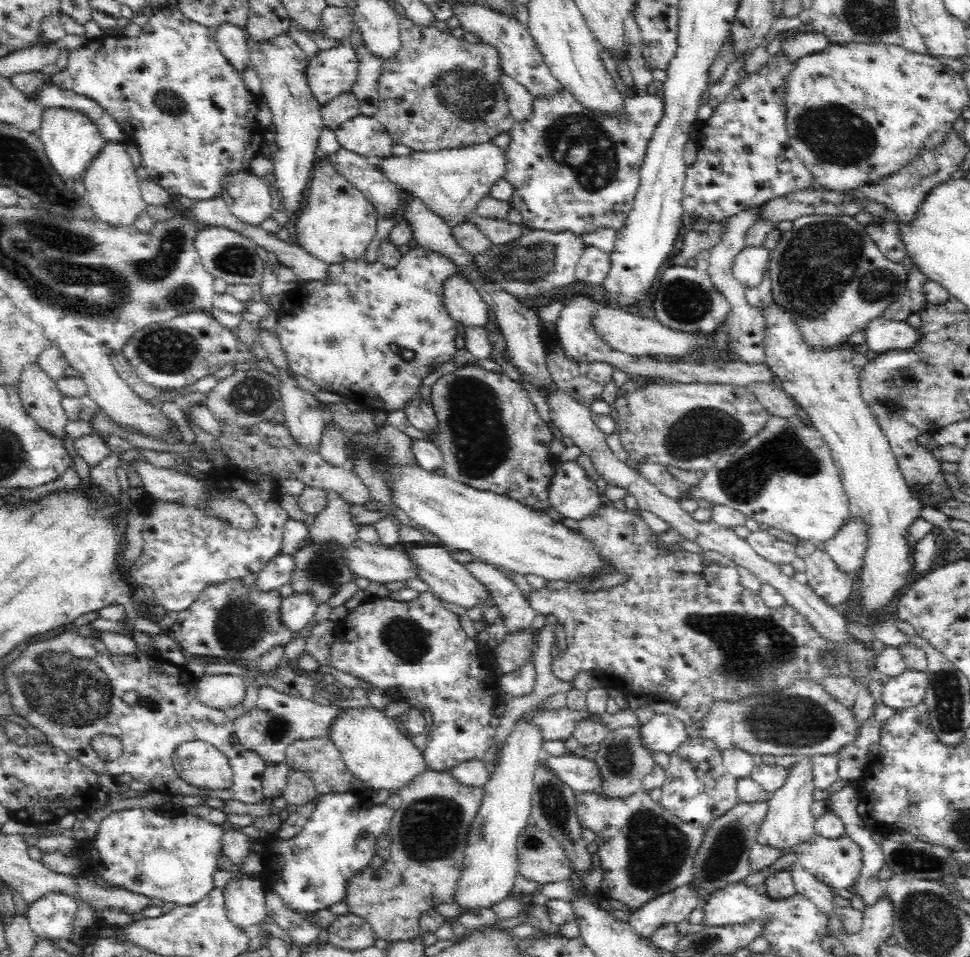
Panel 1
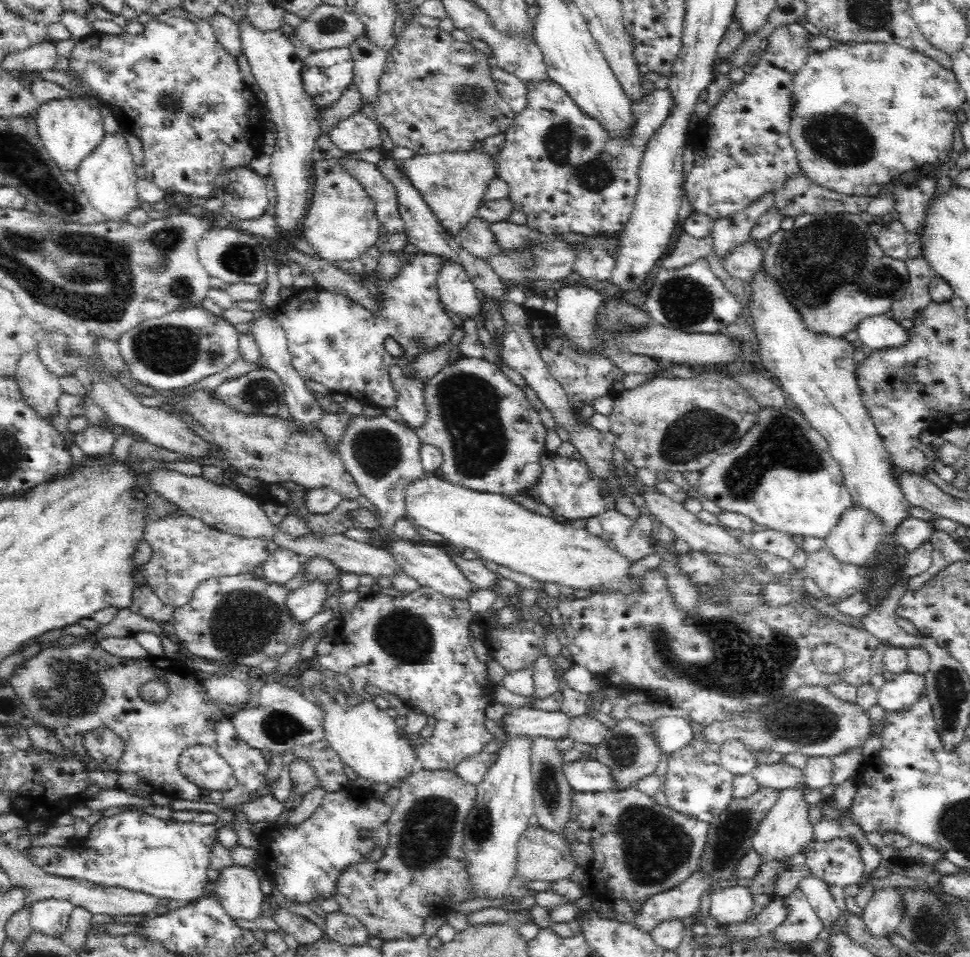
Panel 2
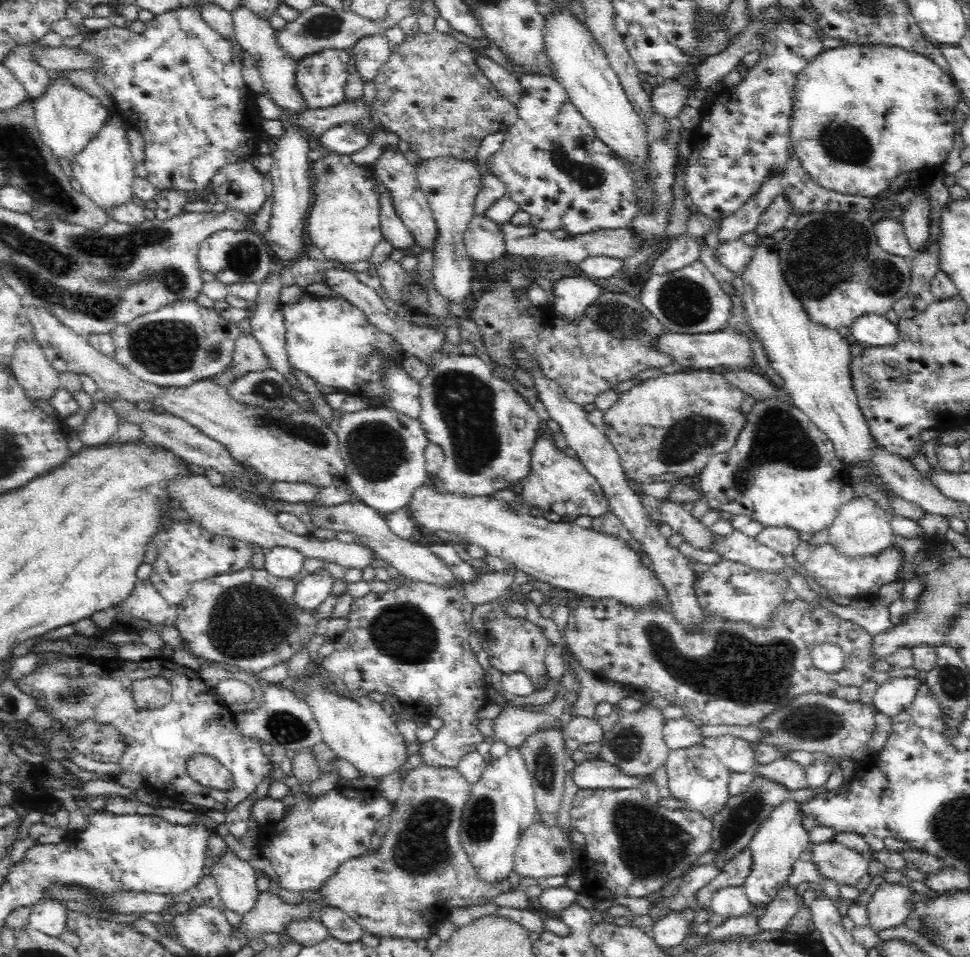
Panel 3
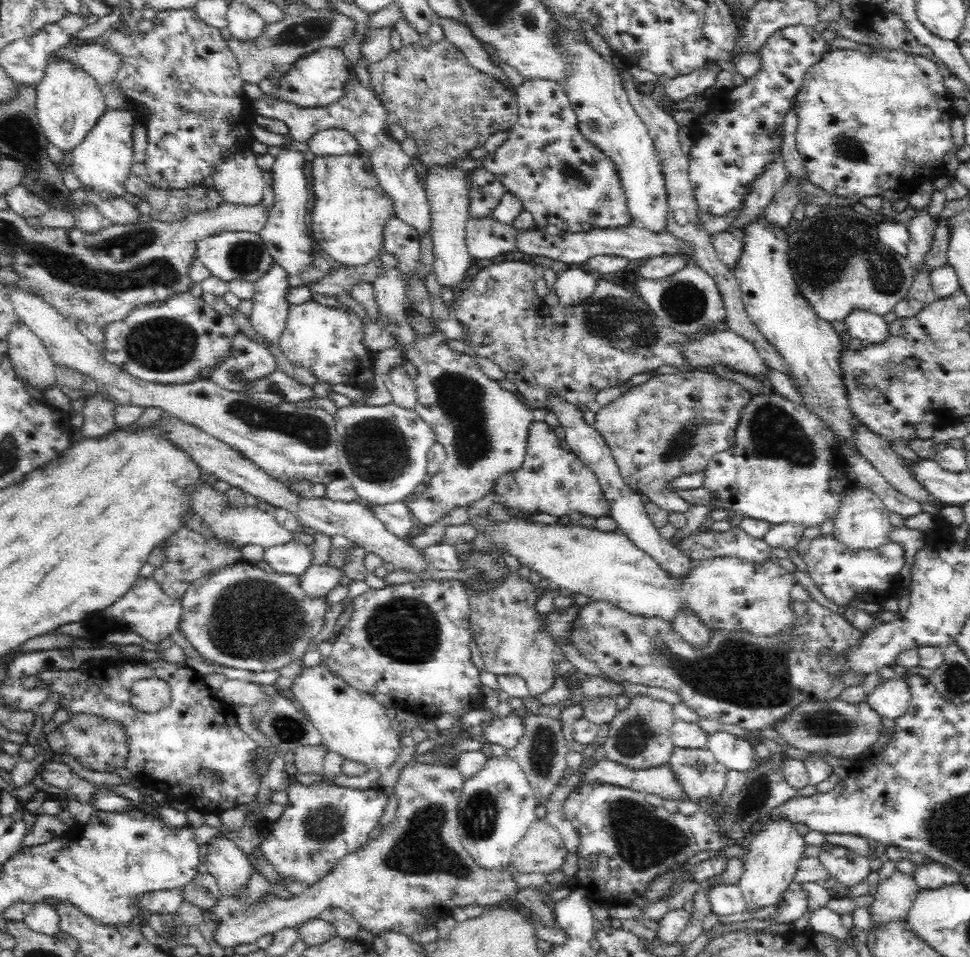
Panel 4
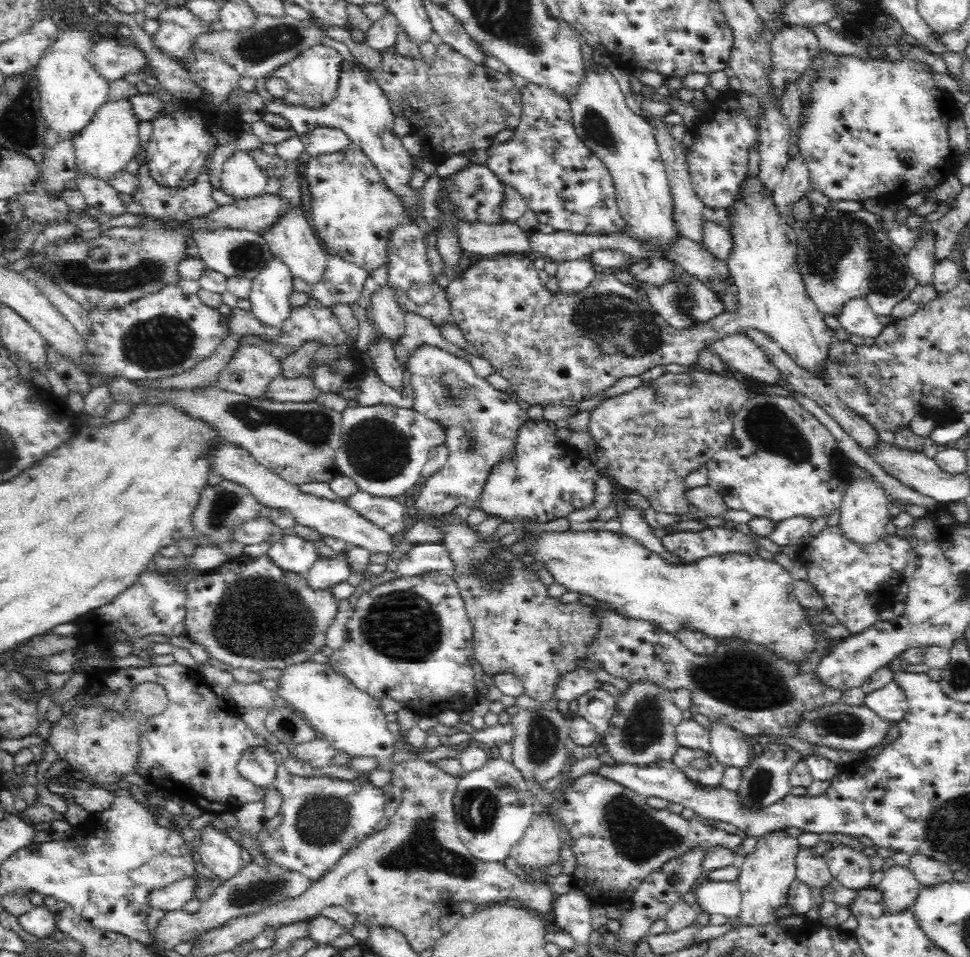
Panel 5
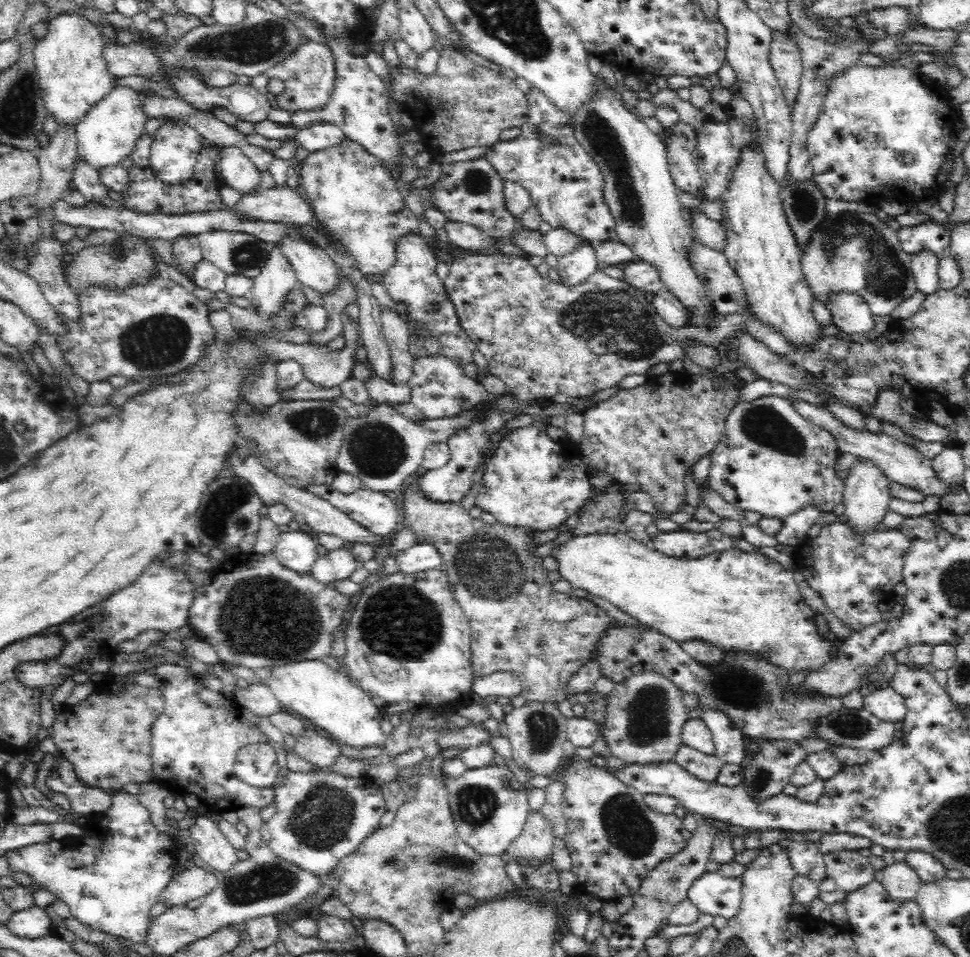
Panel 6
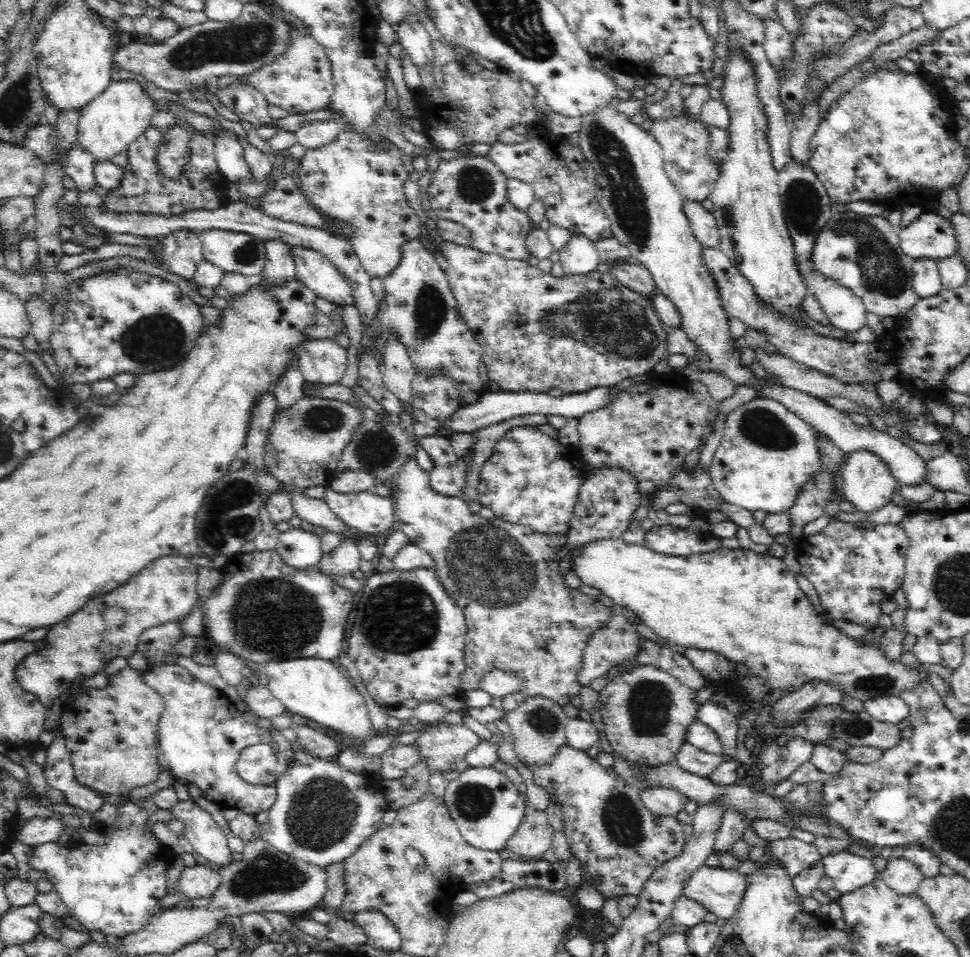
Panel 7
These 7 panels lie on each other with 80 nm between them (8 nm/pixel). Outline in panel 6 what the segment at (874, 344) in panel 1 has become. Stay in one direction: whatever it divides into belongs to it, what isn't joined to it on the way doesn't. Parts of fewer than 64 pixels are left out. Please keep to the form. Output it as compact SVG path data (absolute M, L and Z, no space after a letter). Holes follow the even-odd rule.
M836 294L827 306L832 320L840 331L848 334L868 334L874 330L874 315L859 294Z

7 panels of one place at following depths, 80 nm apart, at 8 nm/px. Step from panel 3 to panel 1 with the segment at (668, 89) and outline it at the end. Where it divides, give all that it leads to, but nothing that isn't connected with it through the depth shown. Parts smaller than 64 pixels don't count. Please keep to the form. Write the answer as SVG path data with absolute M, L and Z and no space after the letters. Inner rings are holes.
M561 89L548 100L534 100L532 107L532 118L524 124L516 122L508 132L510 144L506 148L508 170L504 179L514 188L509 204L521 212L521 224L534 230L570 230L576 234L592 232L600 227L615 231L622 228L639 188L639 172L648 143L663 113L661 95L647 92L643 95L629 94L623 98L622 109L608 113L582 105L572 93Z

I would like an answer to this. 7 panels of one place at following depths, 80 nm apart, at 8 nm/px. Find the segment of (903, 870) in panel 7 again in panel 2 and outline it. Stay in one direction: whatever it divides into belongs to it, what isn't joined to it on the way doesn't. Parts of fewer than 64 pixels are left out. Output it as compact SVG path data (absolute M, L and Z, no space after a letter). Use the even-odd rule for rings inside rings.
M886 887L875 891L872 900L863 908L861 920L870 935L882 938L896 931L902 920L902 910L898 888Z

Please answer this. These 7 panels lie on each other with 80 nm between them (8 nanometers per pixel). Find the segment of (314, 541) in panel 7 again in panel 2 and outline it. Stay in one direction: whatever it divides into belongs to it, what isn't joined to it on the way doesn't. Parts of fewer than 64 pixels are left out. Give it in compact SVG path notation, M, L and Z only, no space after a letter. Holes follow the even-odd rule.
M279 547L272 556L266 558L262 566L263 582L285 585L296 576L300 563L300 556L295 551Z

